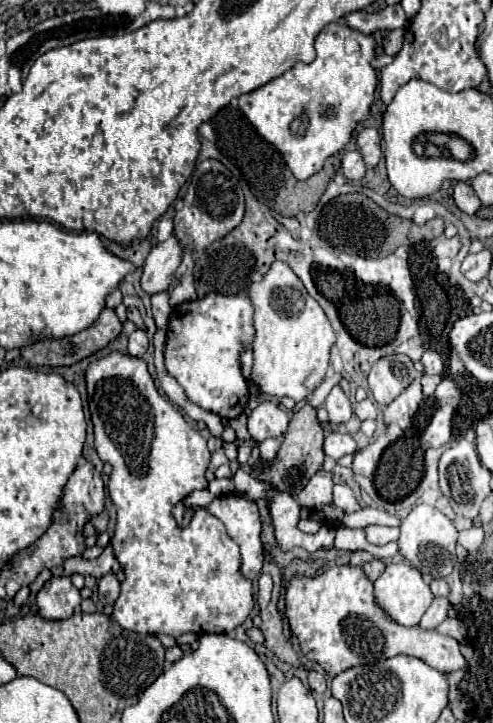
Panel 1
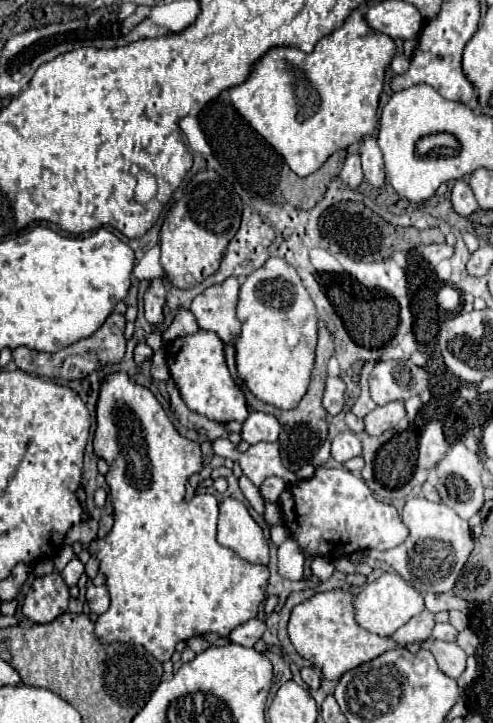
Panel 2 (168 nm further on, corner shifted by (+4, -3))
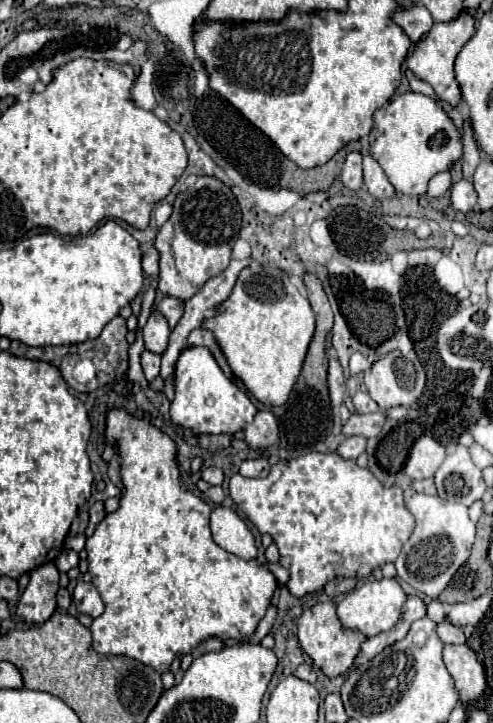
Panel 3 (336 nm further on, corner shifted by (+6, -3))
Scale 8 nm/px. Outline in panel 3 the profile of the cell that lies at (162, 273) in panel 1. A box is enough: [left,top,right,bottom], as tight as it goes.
[143,312,171,354]

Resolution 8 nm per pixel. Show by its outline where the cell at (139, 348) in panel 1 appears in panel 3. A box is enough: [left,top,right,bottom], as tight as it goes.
[141,350,161,382]

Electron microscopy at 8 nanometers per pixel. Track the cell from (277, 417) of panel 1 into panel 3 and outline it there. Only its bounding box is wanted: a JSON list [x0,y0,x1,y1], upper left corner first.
[245,410,279,448]

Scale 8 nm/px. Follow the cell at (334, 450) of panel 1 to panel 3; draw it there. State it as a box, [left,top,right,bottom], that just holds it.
[335,436,367,460]

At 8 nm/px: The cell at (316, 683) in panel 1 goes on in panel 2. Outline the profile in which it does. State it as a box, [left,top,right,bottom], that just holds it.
[301,666,321,688]

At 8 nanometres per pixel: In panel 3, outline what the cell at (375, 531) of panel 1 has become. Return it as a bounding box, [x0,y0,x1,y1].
[229,454,415,598]

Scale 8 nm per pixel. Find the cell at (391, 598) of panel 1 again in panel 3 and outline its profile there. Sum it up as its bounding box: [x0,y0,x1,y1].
[337,578,407,638]

